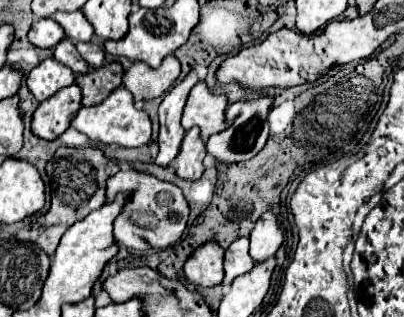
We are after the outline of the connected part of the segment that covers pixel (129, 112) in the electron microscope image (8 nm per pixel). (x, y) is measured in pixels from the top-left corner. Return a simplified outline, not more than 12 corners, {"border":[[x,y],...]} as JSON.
{"border":[[114,89],[80,107],[70,127],[96,143],[140,147],[150,119],[132,93]]}

